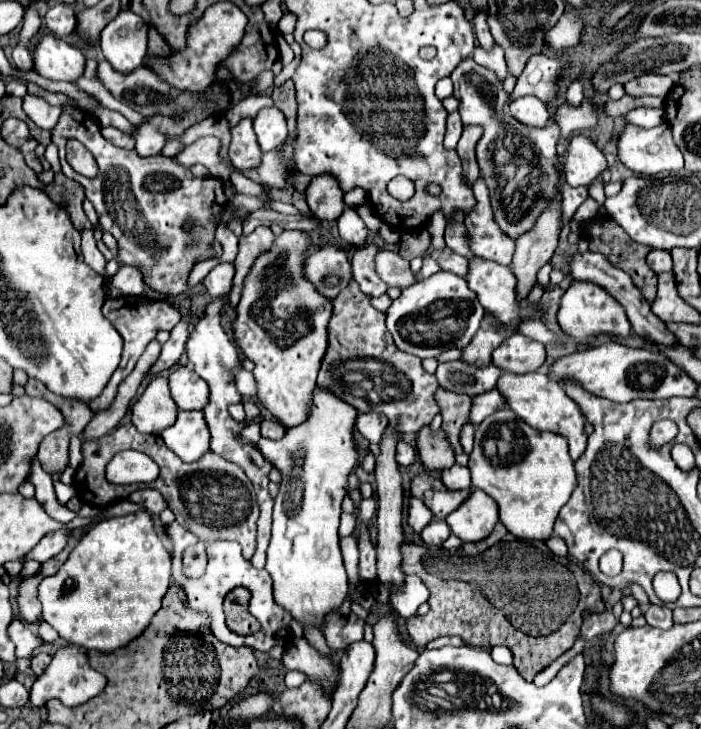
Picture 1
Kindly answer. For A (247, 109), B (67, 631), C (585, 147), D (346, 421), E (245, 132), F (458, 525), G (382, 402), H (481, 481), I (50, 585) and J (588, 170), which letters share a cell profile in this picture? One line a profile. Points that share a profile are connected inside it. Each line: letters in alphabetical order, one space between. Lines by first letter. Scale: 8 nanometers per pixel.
A
B I
C J
D
E
F
G
H

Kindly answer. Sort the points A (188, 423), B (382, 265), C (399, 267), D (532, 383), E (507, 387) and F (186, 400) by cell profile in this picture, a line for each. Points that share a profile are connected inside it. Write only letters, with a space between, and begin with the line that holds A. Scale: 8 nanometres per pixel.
A
B C
D E
F

